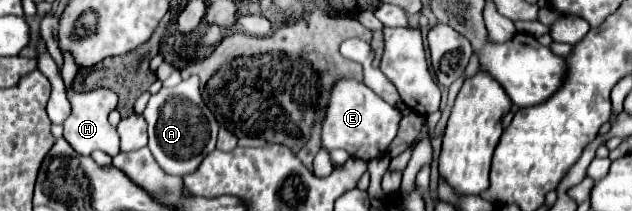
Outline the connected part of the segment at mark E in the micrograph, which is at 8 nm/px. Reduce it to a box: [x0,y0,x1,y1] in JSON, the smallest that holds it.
[322,79,402,161]

